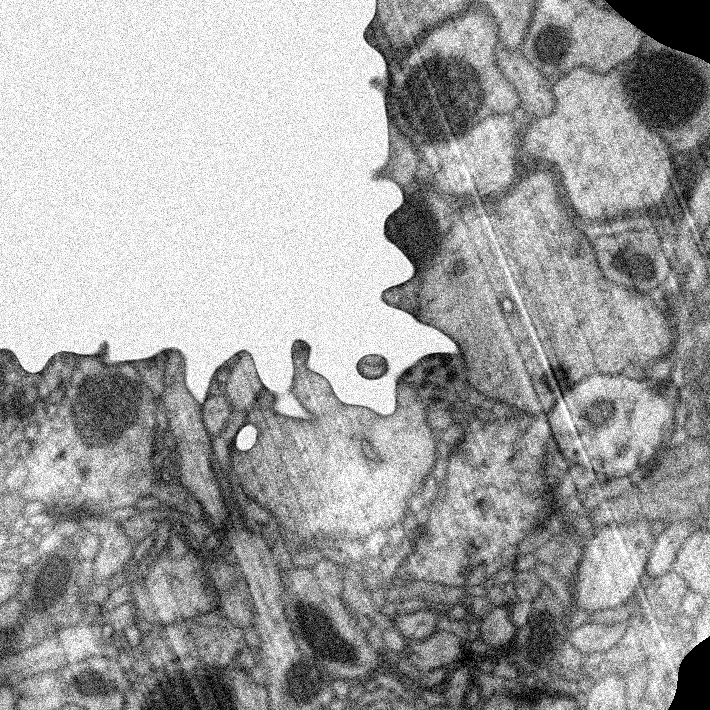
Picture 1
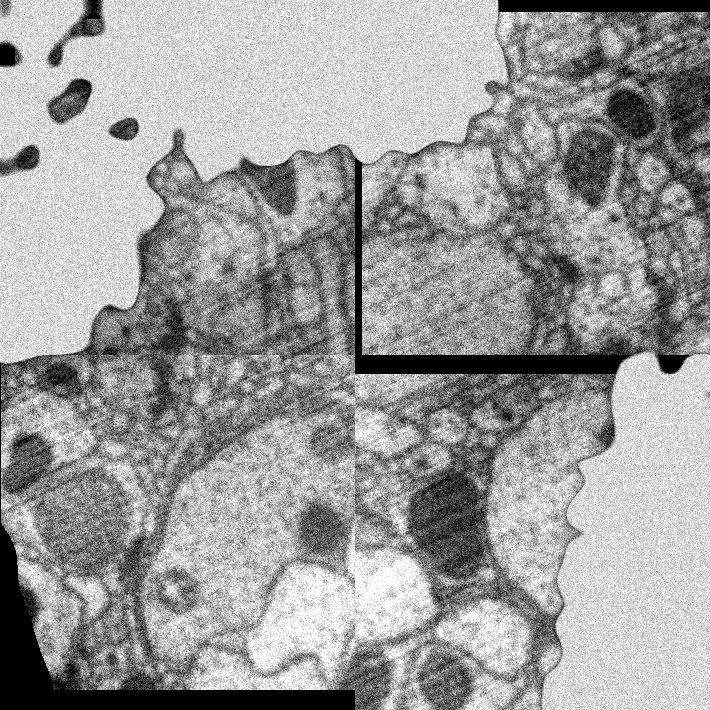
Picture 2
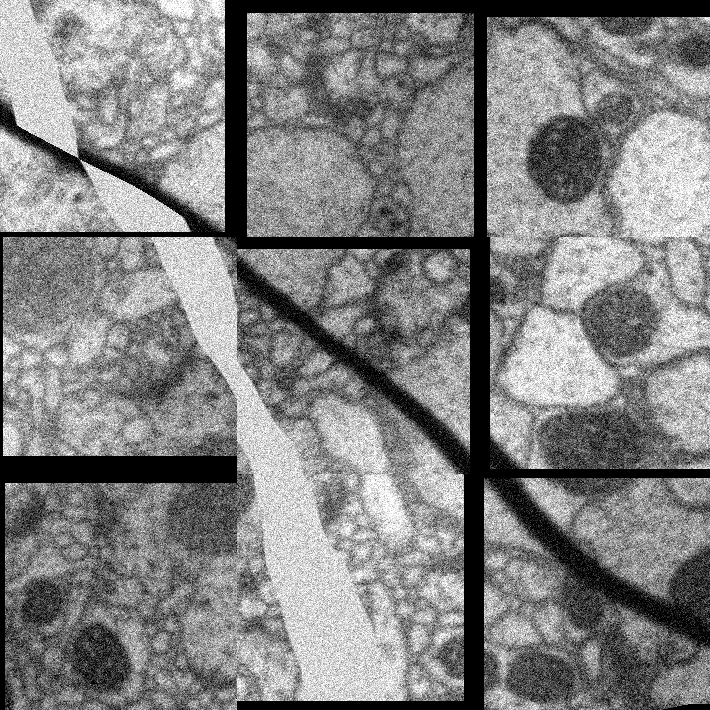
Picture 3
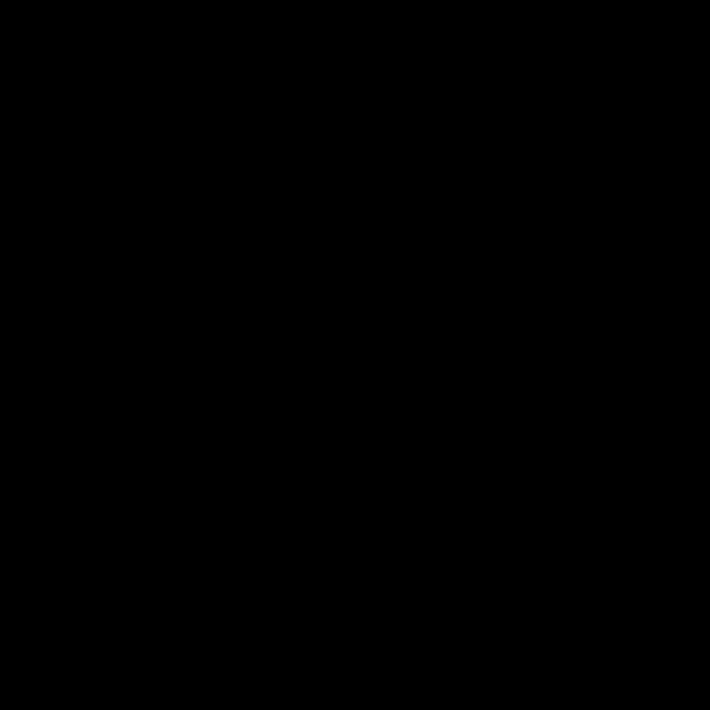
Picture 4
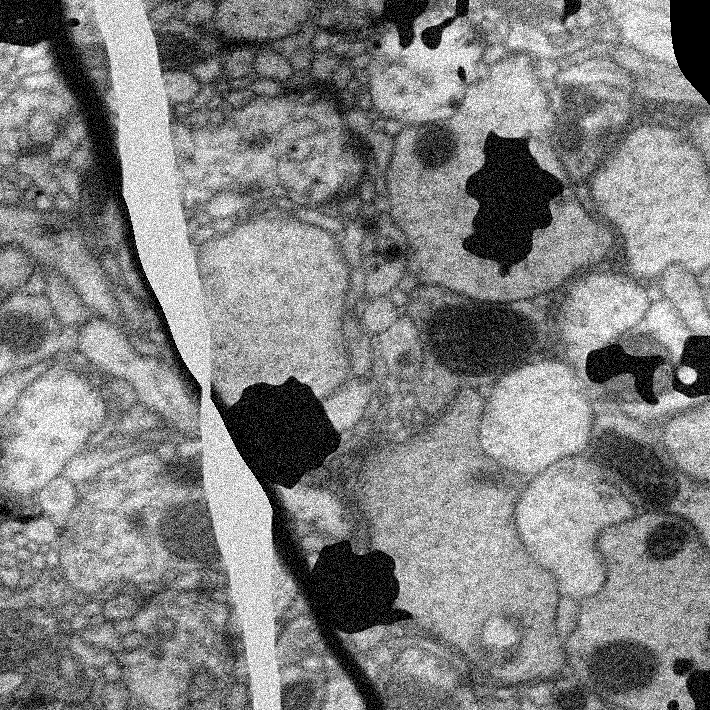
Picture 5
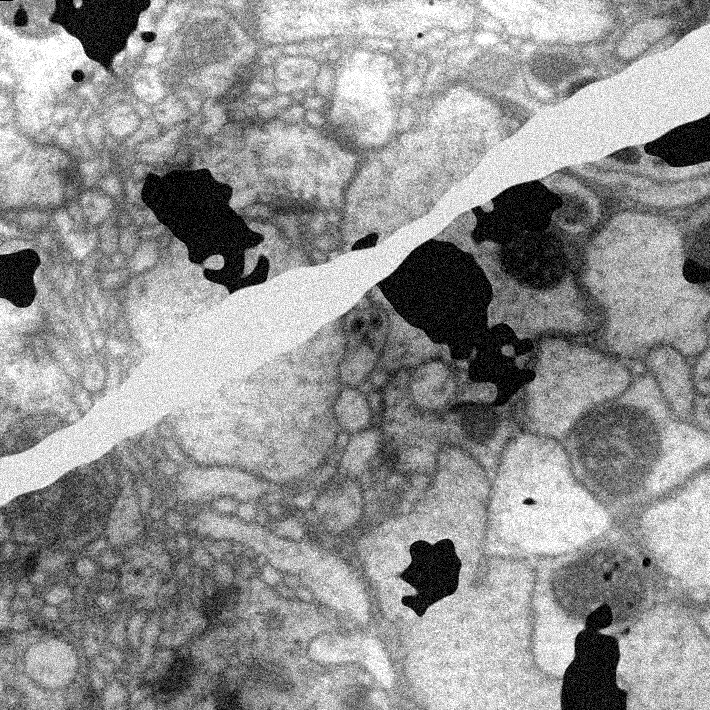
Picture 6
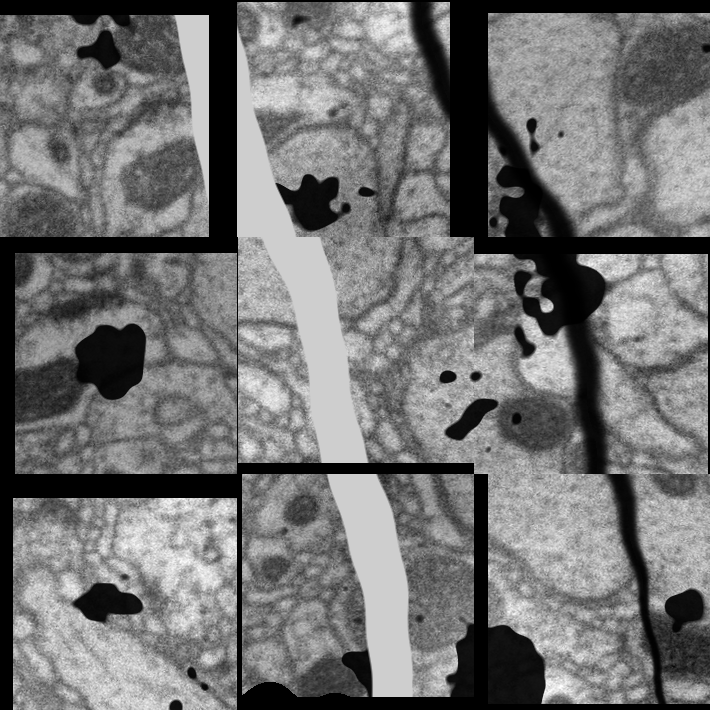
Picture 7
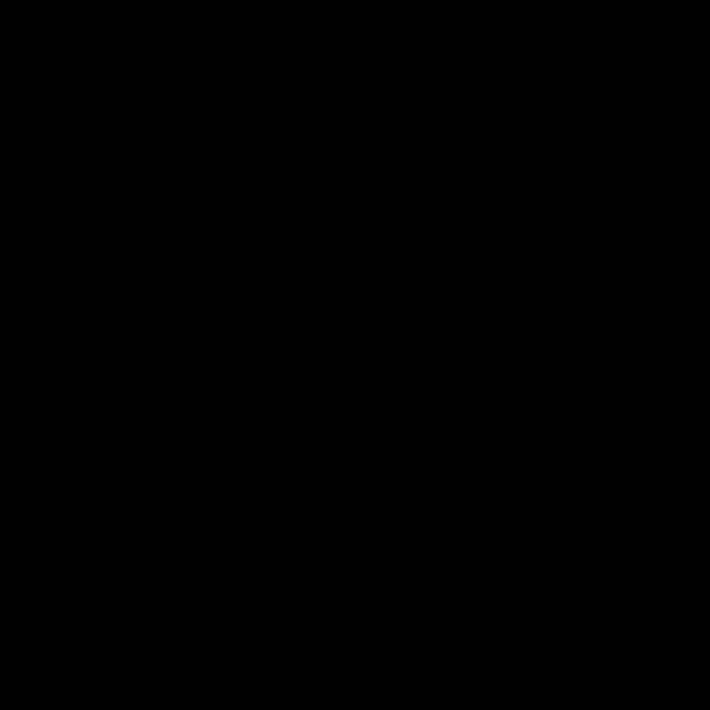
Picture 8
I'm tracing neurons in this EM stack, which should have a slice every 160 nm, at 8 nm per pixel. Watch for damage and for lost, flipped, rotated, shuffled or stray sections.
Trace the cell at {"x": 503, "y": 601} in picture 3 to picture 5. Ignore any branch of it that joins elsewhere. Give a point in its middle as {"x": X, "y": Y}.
{"x": 418, "y": 707}

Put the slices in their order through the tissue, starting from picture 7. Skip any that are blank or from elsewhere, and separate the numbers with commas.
7, 2, 5, 1, 6, 3

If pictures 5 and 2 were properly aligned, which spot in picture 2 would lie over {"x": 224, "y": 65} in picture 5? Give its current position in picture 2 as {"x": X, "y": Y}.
{"x": 674, "y": 211}

